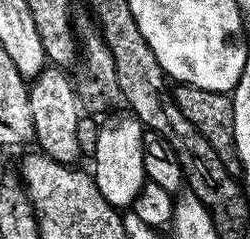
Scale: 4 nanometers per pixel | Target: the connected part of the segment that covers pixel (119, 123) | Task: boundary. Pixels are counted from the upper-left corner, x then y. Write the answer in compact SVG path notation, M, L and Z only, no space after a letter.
M118 108L111 111L96 130L96 146L92 153L92 175L105 200L117 208L131 207L146 181L143 168L143 126L133 111Z

